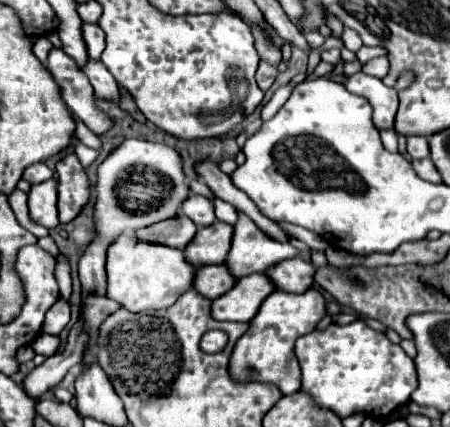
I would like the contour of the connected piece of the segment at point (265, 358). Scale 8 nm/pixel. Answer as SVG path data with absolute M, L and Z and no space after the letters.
M308 289L304 293L270 293L260 311L250 321L248 333L238 339L230 357L230 375L238 381L272 381L284 395L292 395L302 385L300 365L294 355L294 343L298 337L316 329L316 323L326 317L326 299L320 291Z

